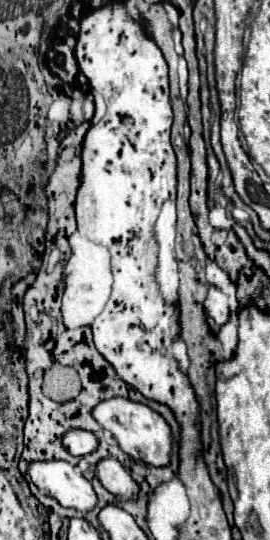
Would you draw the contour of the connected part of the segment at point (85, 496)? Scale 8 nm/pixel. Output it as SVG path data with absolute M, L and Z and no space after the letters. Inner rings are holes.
M64 460L32 462L30 476L40 490L46 490L62 506L76 508L78 512L90 512L98 502L92 484Z

